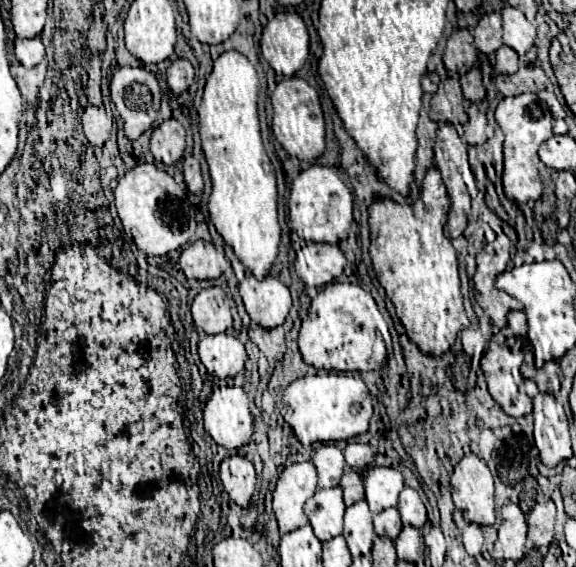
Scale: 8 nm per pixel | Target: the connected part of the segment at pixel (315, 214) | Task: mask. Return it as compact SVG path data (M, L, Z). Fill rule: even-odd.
M314 163L308 169L300 171L290 187L288 209L292 229L306 241L340 243L348 237L352 223L352 193L338 177L338 173L328 165Z

